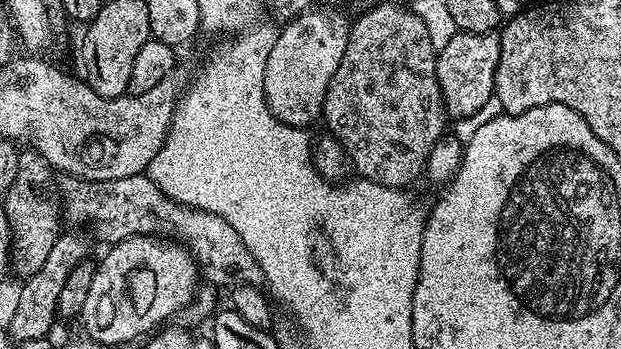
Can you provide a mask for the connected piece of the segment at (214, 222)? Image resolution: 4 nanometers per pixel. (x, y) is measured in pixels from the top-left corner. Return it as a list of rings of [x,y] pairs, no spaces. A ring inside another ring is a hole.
[[[146,174],[131,176],[130,178],[118,178],[117,180],[82,180],[79,176],[65,175],[63,180],[64,185],[59,185],[58,188],[58,196],[62,201],[63,219],[67,223],[69,220],[72,223],[69,225],[72,226],[89,224],[96,231],[97,238],[105,240],[105,245],[114,245],[119,240],[125,240],[131,236],[171,238],[173,241],[183,244],[192,253],[192,257],[196,259],[198,265],[199,275],[203,279],[205,276],[208,279],[205,281],[209,285],[259,285],[264,280],[264,275],[254,258],[254,254],[250,254],[250,250],[246,246],[246,242],[242,242],[238,230],[234,230],[234,226],[230,226],[230,222],[226,222],[226,218],[218,218],[218,214],[210,214],[206,210],[198,210],[185,204],[179,204],[165,194]]]

